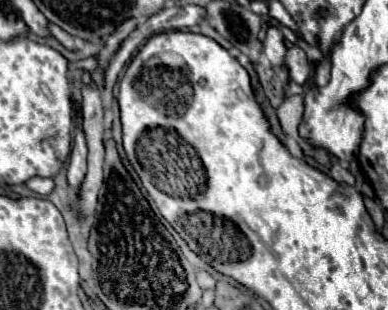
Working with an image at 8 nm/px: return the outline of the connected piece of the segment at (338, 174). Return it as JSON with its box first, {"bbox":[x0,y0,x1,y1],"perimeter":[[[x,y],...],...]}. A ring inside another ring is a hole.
{"bbox":[331,161,355,185],"perimeter":[[[331,161],[331,163],[333,163],[333,167],[331,167],[331,177],[333,177],[337,183],[355,185],[355,177],[353,177],[349,171],[345,171],[345,169],[339,165],[339,161]]]}

